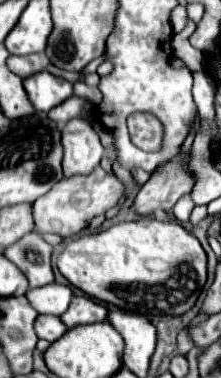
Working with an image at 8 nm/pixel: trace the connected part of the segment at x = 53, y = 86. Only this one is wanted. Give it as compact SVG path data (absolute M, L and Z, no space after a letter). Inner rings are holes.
M37 72L37 76L29 76L23 80L23 88L35 106L37 112L49 112L51 108L65 102L69 96L73 96L73 84L57 78L49 72Z

